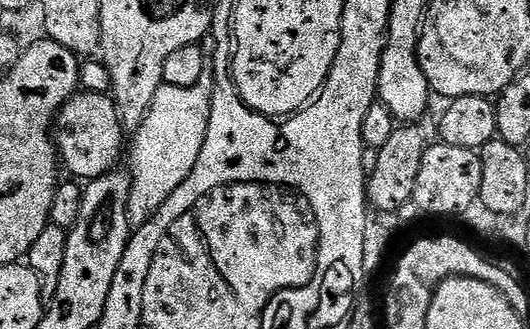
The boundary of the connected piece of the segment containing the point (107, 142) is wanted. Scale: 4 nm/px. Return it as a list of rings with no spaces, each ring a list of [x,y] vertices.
[[[79,91],[58,112],[52,135],[61,167],[65,171],[67,168],[74,175],[71,177],[82,182],[89,182],[115,171],[119,167],[118,159],[121,156],[123,159],[124,156],[124,129],[118,117],[118,107],[109,95]]]

